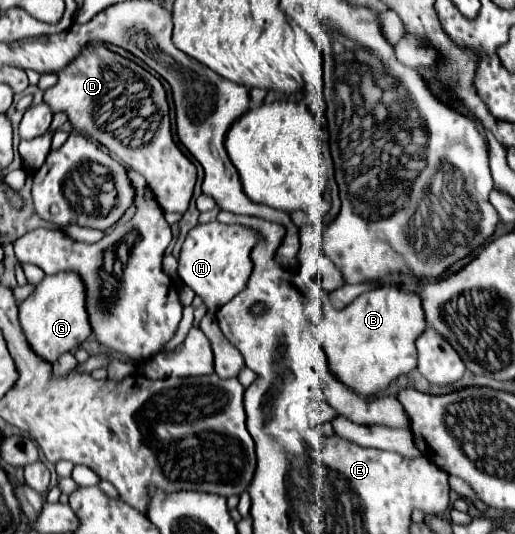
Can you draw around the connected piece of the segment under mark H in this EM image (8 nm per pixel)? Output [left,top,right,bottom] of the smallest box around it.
[179,221,257,311]

